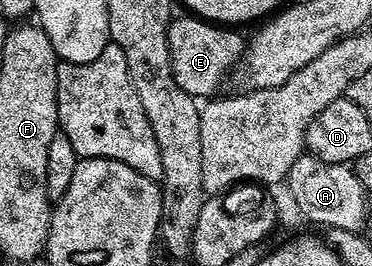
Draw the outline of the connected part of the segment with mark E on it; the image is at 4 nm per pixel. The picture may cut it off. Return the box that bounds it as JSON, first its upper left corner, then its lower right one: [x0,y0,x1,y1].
[168,16,244,100]

